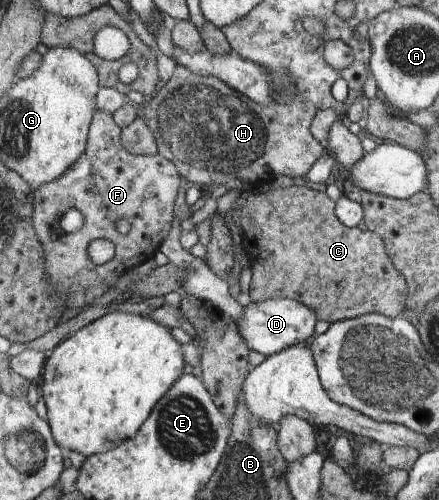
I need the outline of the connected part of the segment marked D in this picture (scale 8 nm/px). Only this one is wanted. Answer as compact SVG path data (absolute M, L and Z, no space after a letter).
M276 297L264 302L251 302L247 307L238 310L244 312L242 318L236 321L242 338L248 342L252 351L266 357L280 354L290 346L310 342L316 330L316 322L319 321L318 316L308 306L289 298Z

